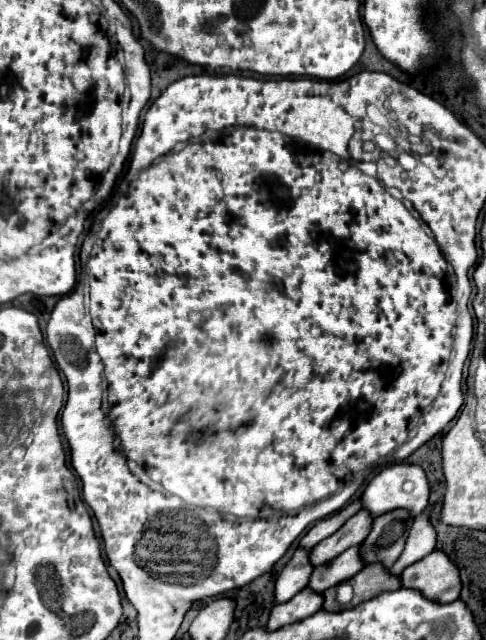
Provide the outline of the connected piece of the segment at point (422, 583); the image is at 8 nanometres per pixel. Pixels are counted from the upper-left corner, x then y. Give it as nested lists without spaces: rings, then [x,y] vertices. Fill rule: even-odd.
[[[432,551],[424,559],[406,567],[400,575],[400,583],[406,589],[420,591],[428,601],[436,603],[456,601],[462,587],[456,565],[442,551]]]

